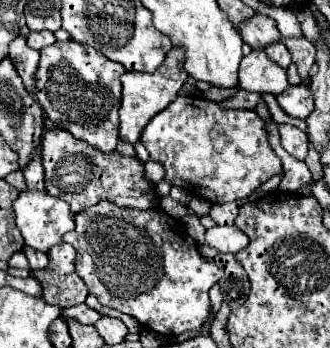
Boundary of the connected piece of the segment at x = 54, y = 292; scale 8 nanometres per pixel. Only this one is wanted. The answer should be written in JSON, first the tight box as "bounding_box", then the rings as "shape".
{"bounding_box":[32,243,88,307],"shape":[[[68,243],[54,245],[48,251],[48,267],[32,273],[42,285],[42,297],[58,307],[74,307],[84,303],[88,289],[74,271],[74,247]]]}

